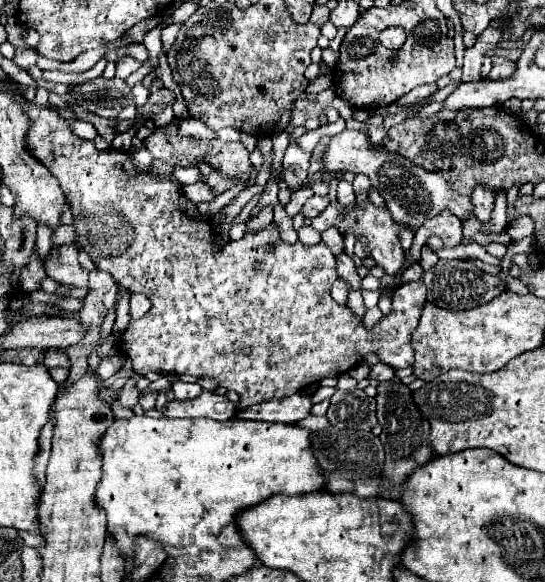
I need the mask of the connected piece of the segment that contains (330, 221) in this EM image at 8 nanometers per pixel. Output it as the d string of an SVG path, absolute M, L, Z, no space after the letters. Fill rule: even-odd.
M336 203L334 205L328 205L318 217L314 217L312 219L312 229L316 229L316 231L324 231L324 229L328 229L328 227L332 227L332 225L336 225L338 229L340 229L340 233L356 233L356 239L360 237L360 235L364 235L366 239L368 239L368 245L370 245L370 253L372 253L372 259L376 261L376 265L380 267L380 269L384 269L384 273L386 275L390 275L390 277L398 277L400 273L402 273L402 267L404 267L404 261L406 261L406 257L404 257L404 249L402 249L402 245L400 245L400 241L398 241L398 231L400 231L400 225L396 223L396 221L392 221L392 217L390 217L390 211L388 209L378 209L378 207L374 207L372 203L368 203L366 207L354 207L346 217L342 217L342 211L344 209L340 209Z

